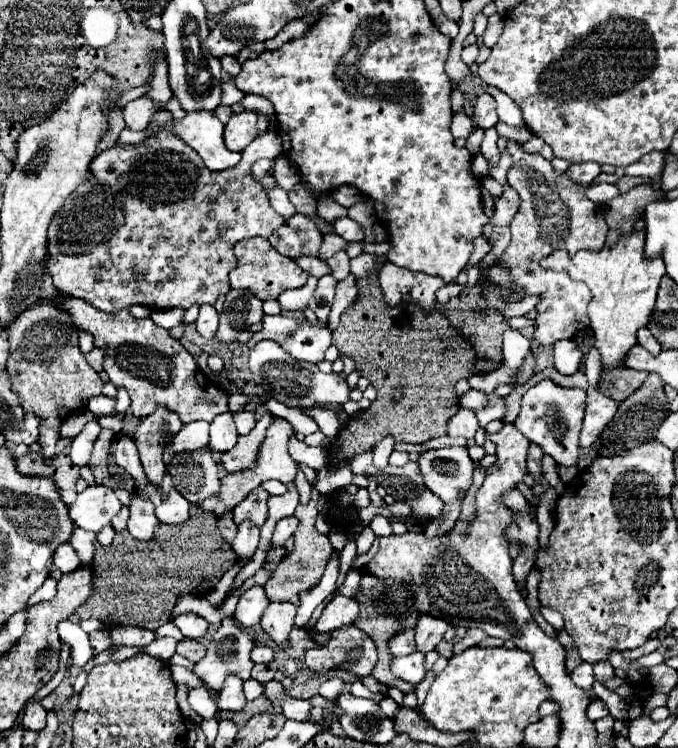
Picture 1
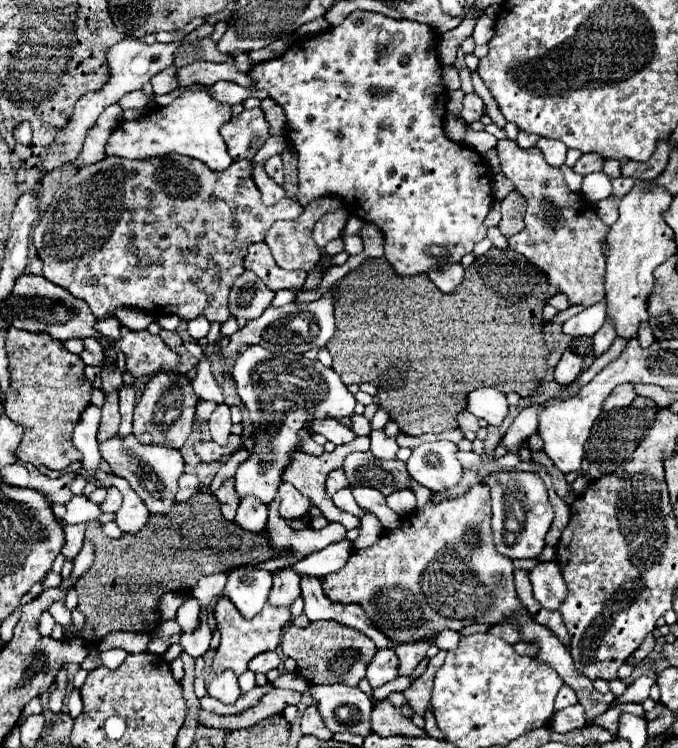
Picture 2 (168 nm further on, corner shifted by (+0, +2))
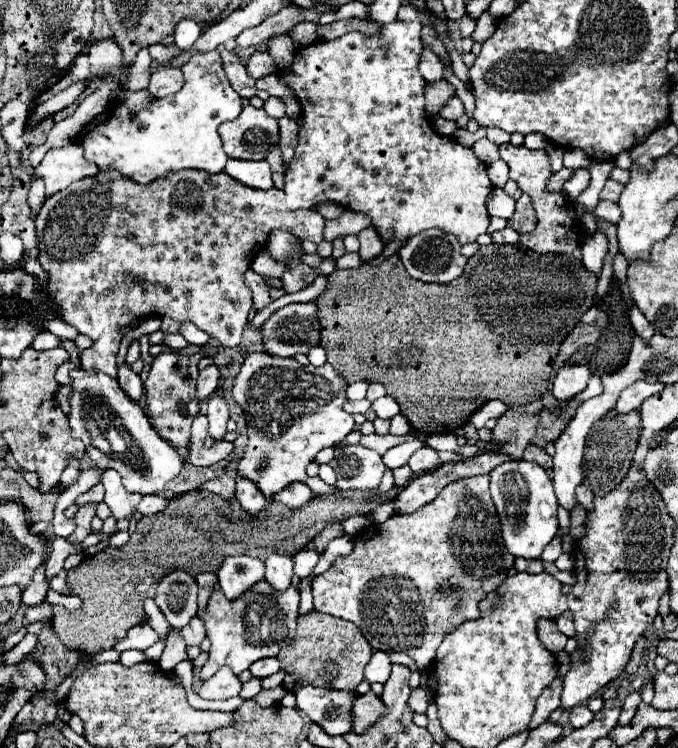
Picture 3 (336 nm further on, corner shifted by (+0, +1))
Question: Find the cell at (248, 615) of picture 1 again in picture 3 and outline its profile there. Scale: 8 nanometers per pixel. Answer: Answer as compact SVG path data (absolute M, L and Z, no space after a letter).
M226 557L222 567L218 569L218 583L222 593L232 601L236 597L242 597L252 585L260 583L264 579L264 563L248 557Z

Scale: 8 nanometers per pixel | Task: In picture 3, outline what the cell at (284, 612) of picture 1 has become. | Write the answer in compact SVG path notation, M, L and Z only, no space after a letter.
M270 555L266 559L266 581L270 583L272 589L276 589L278 593L282 593L292 583L292 577L294 577L292 569L294 569L292 557Z

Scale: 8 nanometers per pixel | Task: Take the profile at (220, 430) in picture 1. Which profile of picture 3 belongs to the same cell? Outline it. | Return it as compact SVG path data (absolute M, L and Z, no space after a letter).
M222 393L210 397L206 417L208 417L208 421L210 421L208 435L210 435L214 441L224 439L224 435L226 435L226 423L228 423L228 419L230 419L230 413L228 413L228 407L226 407L226 401L224 401Z

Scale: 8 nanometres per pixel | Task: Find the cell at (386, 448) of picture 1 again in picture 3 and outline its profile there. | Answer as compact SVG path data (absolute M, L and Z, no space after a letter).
M396 415L390 419L390 433L392 435L404 435L410 431L410 425L408 425L408 419L404 415Z

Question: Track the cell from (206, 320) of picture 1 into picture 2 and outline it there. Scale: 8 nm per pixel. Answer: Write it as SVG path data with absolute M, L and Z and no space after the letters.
M198 316L198 318L194 318L194 320L190 320L188 322L188 334L194 338L194 340L202 340L202 338L206 338L208 336L208 330L210 330L210 324L208 324L208 320L202 316Z

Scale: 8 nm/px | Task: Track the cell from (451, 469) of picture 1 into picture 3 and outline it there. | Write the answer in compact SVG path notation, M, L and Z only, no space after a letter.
M424 445L424 447L420 447L420 449L410 457L408 465L410 465L410 469L414 471L414 475L424 475L424 473L436 471L436 469L442 465L442 461L440 461L436 449Z

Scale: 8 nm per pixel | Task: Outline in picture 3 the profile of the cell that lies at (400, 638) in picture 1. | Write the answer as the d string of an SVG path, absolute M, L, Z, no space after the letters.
M306 547L306 549L302 549L302 551L298 551L296 555L294 555L294 573L300 577L300 579L308 579L310 575L312 575L312 571L314 571L314 567L316 567L316 563L318 563L318 553L312 549L312 547Z

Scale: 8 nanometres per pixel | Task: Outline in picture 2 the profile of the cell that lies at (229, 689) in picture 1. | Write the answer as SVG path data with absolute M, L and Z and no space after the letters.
M224 670L222 674L212 676L212 680L208 682L208 696L216 698L224 704L236 702L240 696L240 686L238 686L236 674L232 670Z

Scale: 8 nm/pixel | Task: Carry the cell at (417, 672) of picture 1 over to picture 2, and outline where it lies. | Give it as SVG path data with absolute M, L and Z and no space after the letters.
M380 648L376 652L376 656L368 664L366 678L372 688L382 686L396 678L396 654L392 652L392 648Z

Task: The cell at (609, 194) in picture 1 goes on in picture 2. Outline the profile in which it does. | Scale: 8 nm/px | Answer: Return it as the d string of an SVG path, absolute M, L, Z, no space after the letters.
M604 172L584 176L584 196L586 196L590 202L604 200L604 198L610 196L610 192L612 192L610 178L604 176Z

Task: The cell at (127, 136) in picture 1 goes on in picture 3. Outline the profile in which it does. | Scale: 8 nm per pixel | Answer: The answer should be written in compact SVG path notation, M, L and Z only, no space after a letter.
M218 51L194 53L182 67L184 87L170 97L156 99L148 109L132 115L126 107L114 103L80 135L84 155L100 169L118 169L138 183L152 183L168 171L204 169L220 173L228 161L218 135L218 125L236 119L242 111L240 95L232 89Z

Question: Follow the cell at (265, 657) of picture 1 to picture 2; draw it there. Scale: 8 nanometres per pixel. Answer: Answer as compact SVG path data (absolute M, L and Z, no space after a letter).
M266 652L266 654L260 654L260 656L256 656L256 660L250 660L250 670L252 672L260 672L260 674L266 674L266 672L270 672L272 668L278 668L278 664L280 664L280 658L278 658L278 654L272 654L272 652Z

